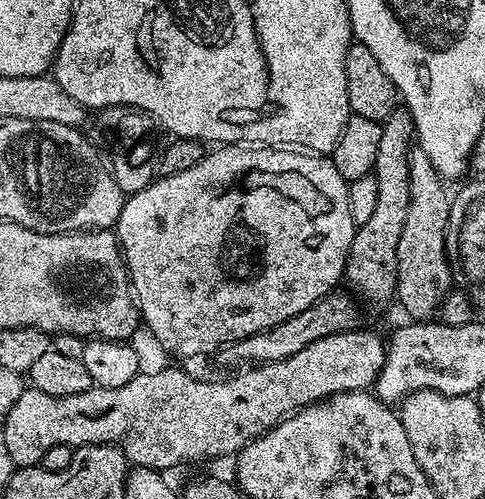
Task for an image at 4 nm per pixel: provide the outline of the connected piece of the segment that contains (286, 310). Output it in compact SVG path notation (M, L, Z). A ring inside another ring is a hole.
M218 146L207 151L202 160L192 166L192 170L180 170L180 174L163 176L155 179L144 190L129 193L122 201L116 235L144 328L154 335L155 342L164 351L174 356L206 356L209 352L217 353L226 345L252 334L280 326L280 322L288 322L288 318L292 318L292 314L300 314L300 310L308 310L312 302L324 298L343 283L346 259L356 231L352 210L348 210L349 189L349 183L342 177L340 170L336 170L333 159L326 154L291 150L286 146Z

